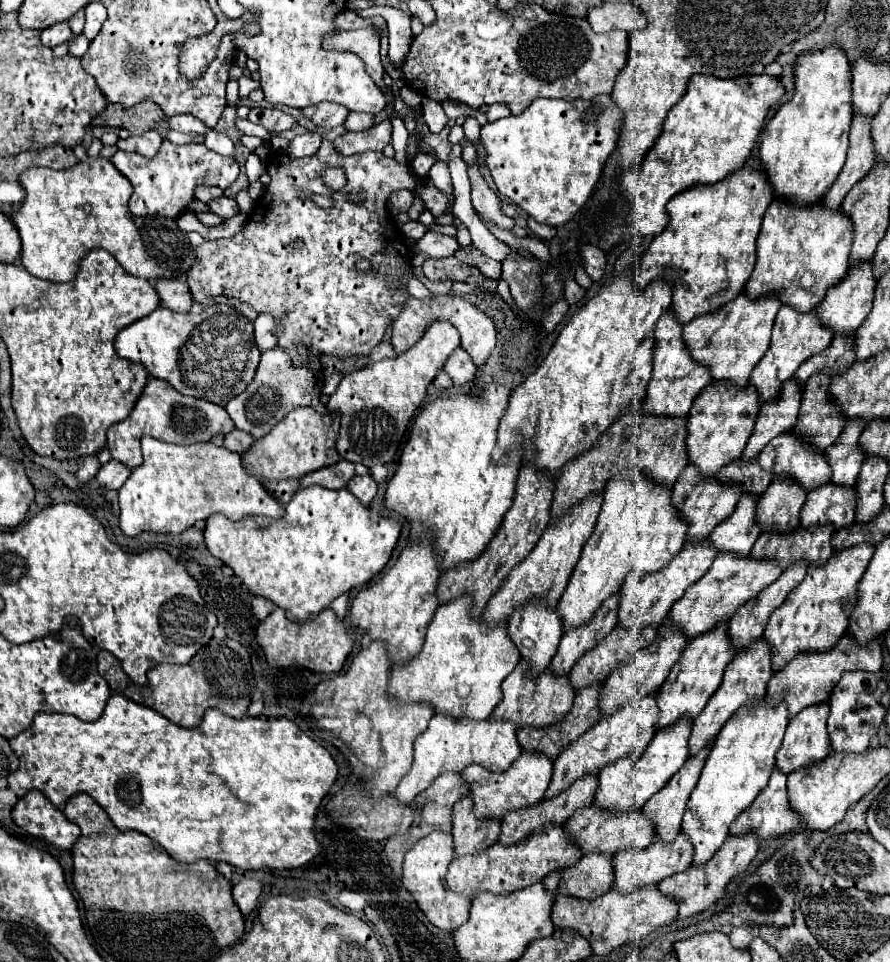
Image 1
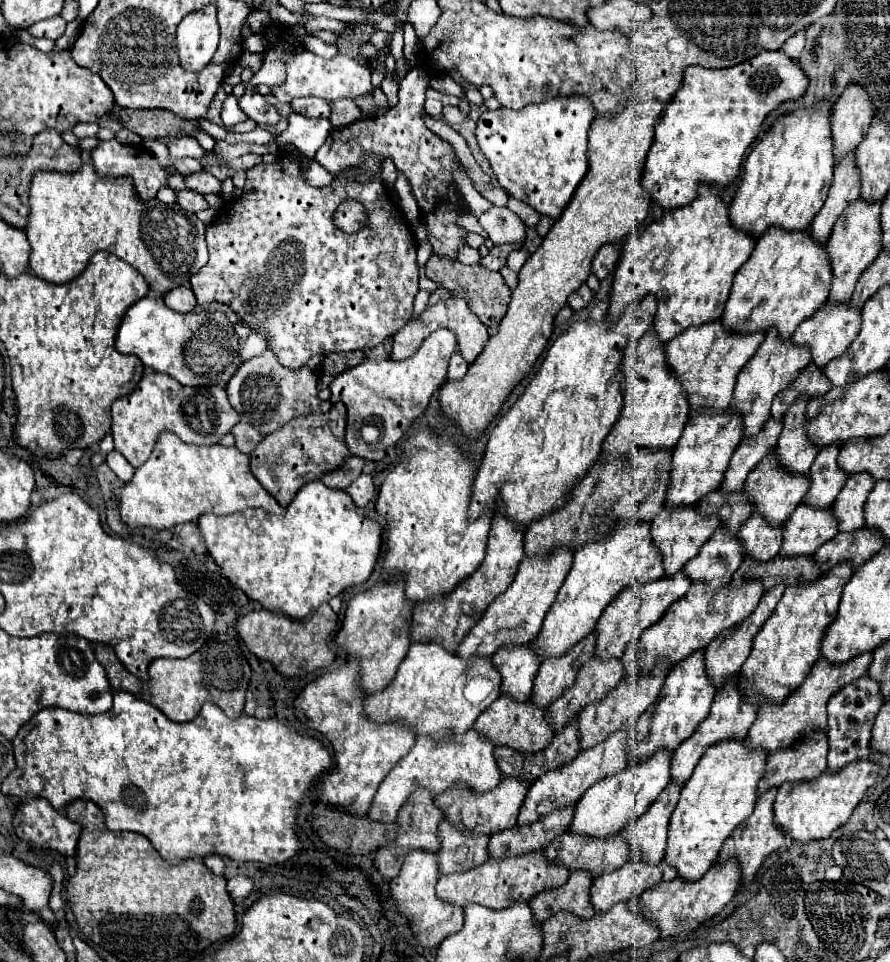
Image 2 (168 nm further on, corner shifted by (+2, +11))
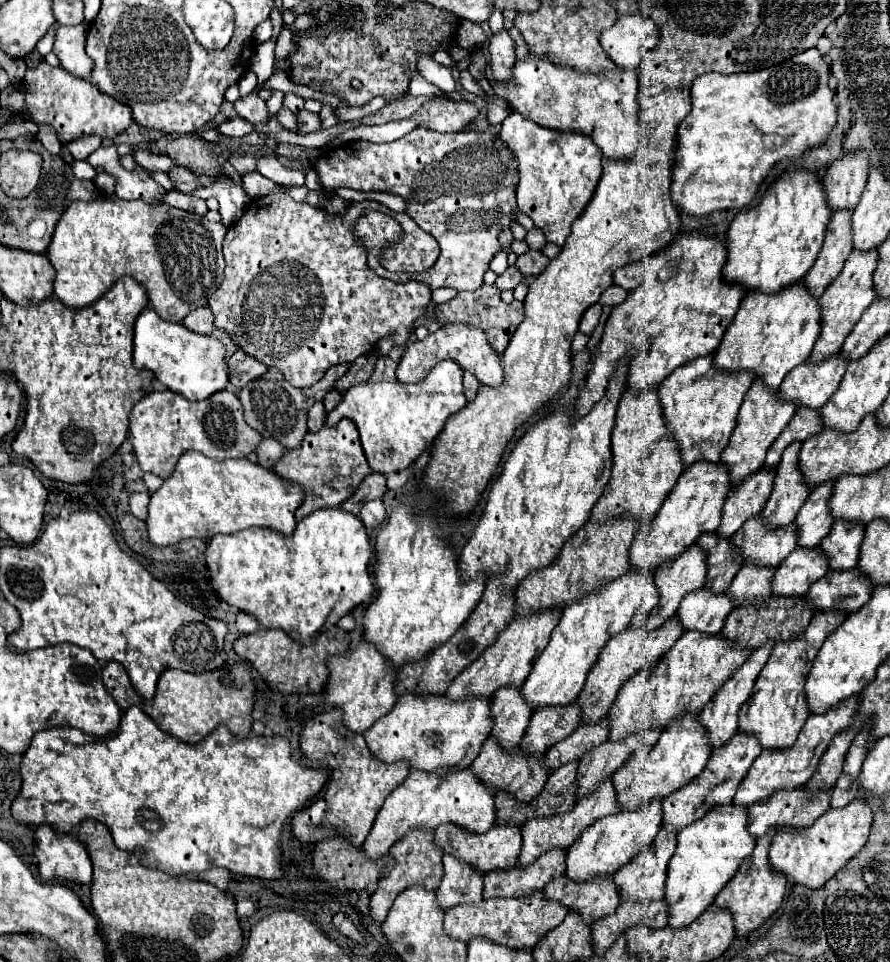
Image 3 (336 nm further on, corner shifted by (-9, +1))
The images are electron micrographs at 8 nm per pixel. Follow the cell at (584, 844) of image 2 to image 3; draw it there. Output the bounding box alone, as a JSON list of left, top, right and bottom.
[544,874,620,922]

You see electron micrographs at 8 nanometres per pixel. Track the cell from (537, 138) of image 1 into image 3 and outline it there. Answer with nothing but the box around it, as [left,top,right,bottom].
[500,112,602,246]

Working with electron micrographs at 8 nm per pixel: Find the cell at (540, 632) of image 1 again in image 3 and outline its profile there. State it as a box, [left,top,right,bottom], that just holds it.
[490,686,532,748]

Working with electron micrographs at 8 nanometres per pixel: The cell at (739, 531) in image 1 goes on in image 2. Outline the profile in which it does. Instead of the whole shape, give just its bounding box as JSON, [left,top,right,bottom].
[683,526,743,588]

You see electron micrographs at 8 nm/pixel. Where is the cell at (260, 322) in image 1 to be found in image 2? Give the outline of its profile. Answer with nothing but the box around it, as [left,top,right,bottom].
[235,322,267,360]

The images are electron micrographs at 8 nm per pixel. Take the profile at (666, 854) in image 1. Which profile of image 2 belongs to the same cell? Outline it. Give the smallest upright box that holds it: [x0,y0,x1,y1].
[591,860,675,912]

